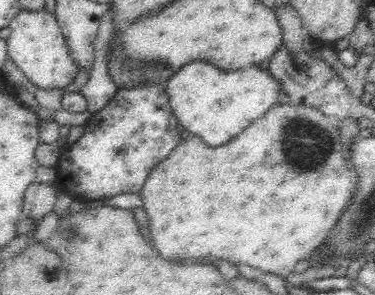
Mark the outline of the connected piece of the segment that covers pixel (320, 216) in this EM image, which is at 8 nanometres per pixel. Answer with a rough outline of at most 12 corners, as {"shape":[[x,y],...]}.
{"shape":[[339,125],[190,135],[138,195],[164,261],[286,277],[355,191]]}

